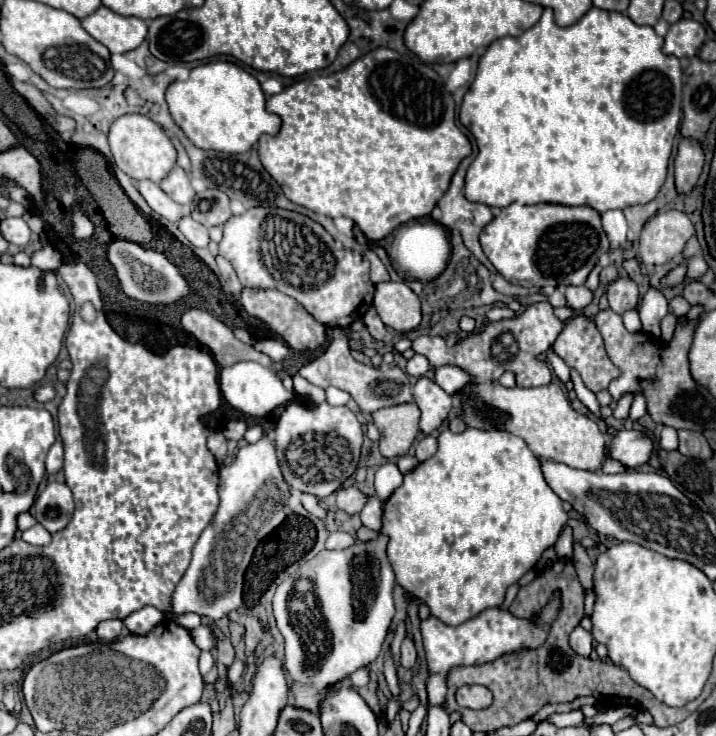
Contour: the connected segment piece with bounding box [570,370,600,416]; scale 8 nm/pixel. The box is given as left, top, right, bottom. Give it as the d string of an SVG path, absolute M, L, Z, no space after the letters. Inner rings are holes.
M570 370L570 380L574 382L574 392L576 392L578 400L580 400L584 406L588 406L590 412L594 412L596 416L600 416L600 404L596 402L596 396L584 386L584 382L582 382L582 378L580 378L580 374L578 374L576 370Z

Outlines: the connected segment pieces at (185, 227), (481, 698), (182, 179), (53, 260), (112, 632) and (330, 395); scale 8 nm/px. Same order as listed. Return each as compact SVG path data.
M190 216L182 218L180 224L178 224L180 232L194 244L194 246L200 246L200 248L206 248L208 242L210 242L210 236L208 236L208 228L204 228L200 222L192 220Z
M462 686L456 692L456 702L466 708L488 708L492 702L492 692L486 686Z
M174 166L174 170L160 182L160 188L182 206L190 206L196 194L188 180L188 174L180 166Z
M44 246L32 256L32 264L36 268L42 268L42 270L58 270L62 260L60 260L58 250L54 250L52 246Z
M110 619L108 622L100 622L100 626L96 628L96 634L102 642L114 642L119 638L122 628L122 620Z
M328 386L326 388L326 402L330 406L346 406L350 402L350 394L344 390L338 390L334 386Z

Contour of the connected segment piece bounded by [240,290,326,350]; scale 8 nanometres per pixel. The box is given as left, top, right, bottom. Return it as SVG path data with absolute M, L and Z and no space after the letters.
M244 290L240 296L240 304L244 306L244 310L262 320L270 330L274 330L278 336L284 338L284 342L292 348L292 350L314 350L318 346L324 344L326 340L326 328L324 324L316 322L302 306L300 302L296 302L294 298L278 292L278 290Z

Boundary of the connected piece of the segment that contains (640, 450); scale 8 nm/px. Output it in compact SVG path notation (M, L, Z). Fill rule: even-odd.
M620 430L608 438L606 454L626 468L638 468L652 454L652 440L638 430Z

